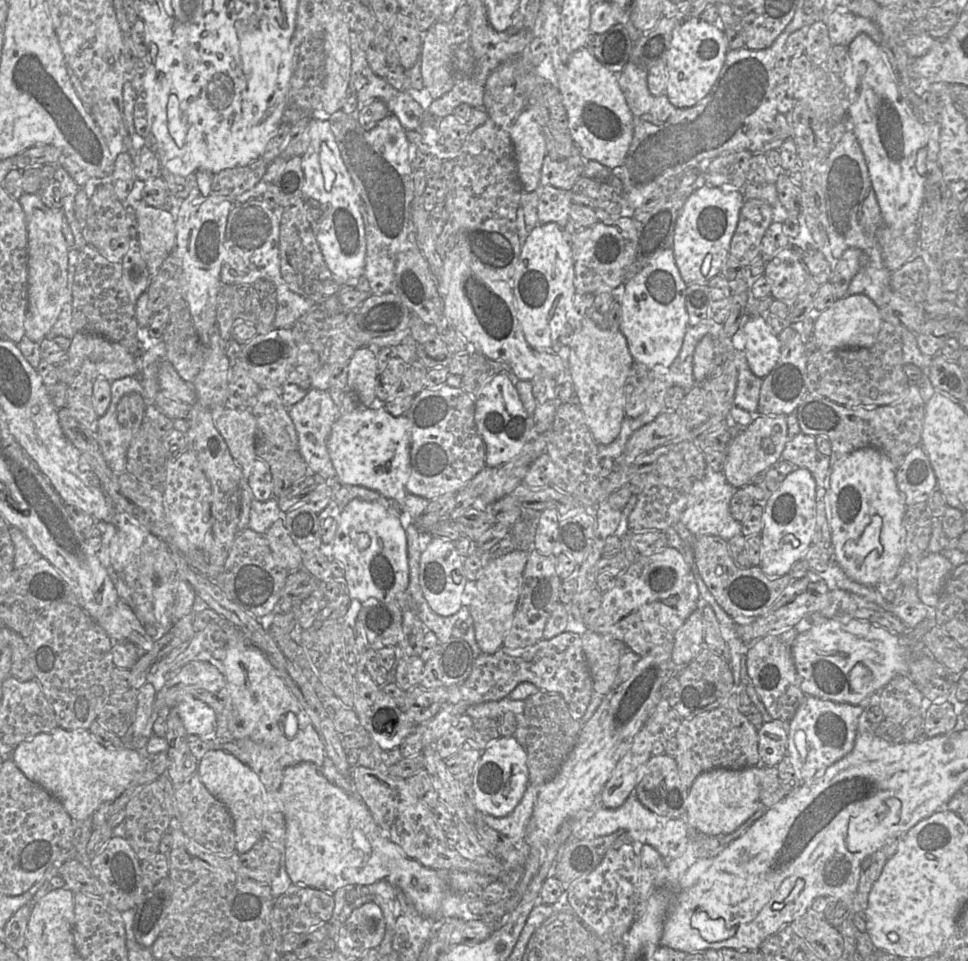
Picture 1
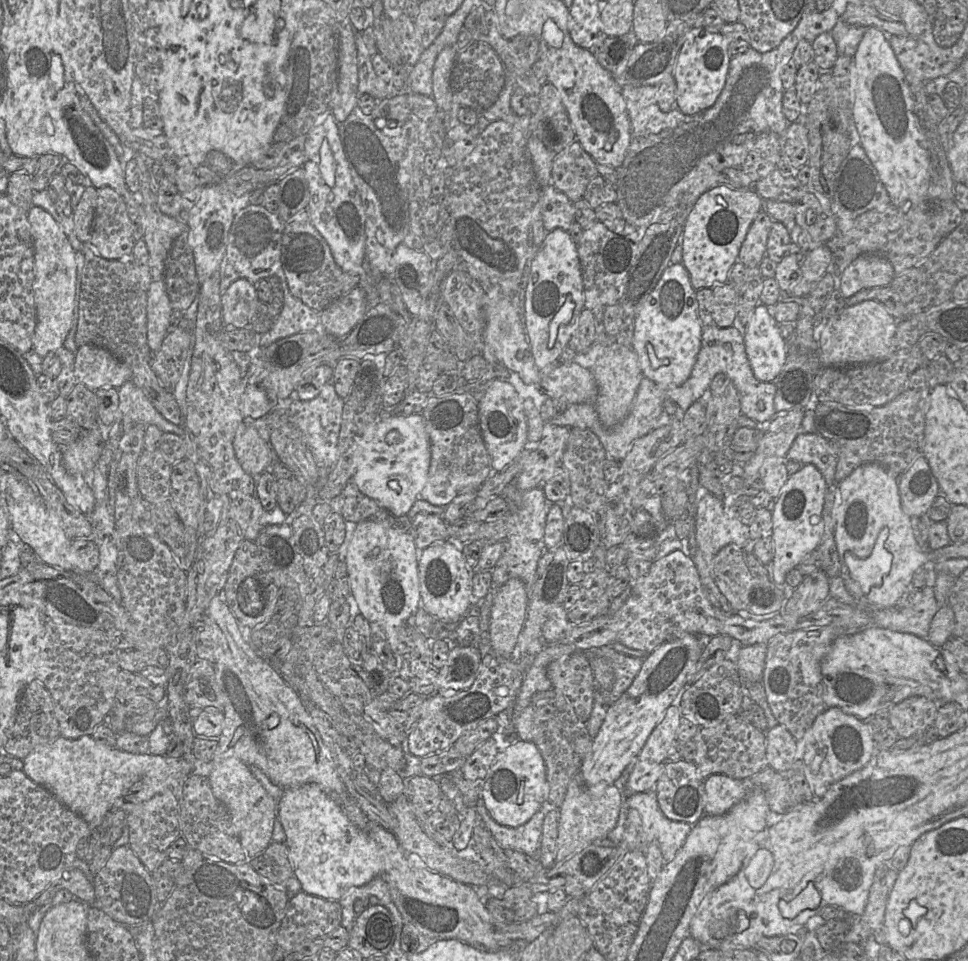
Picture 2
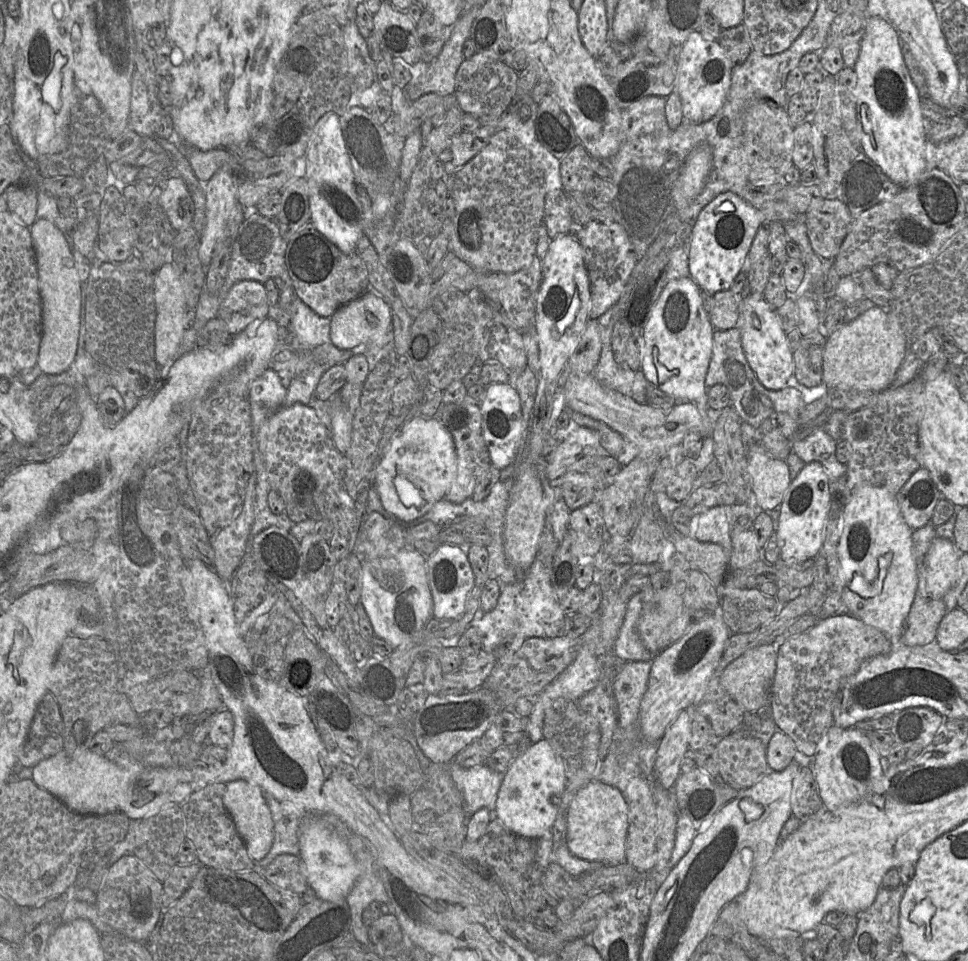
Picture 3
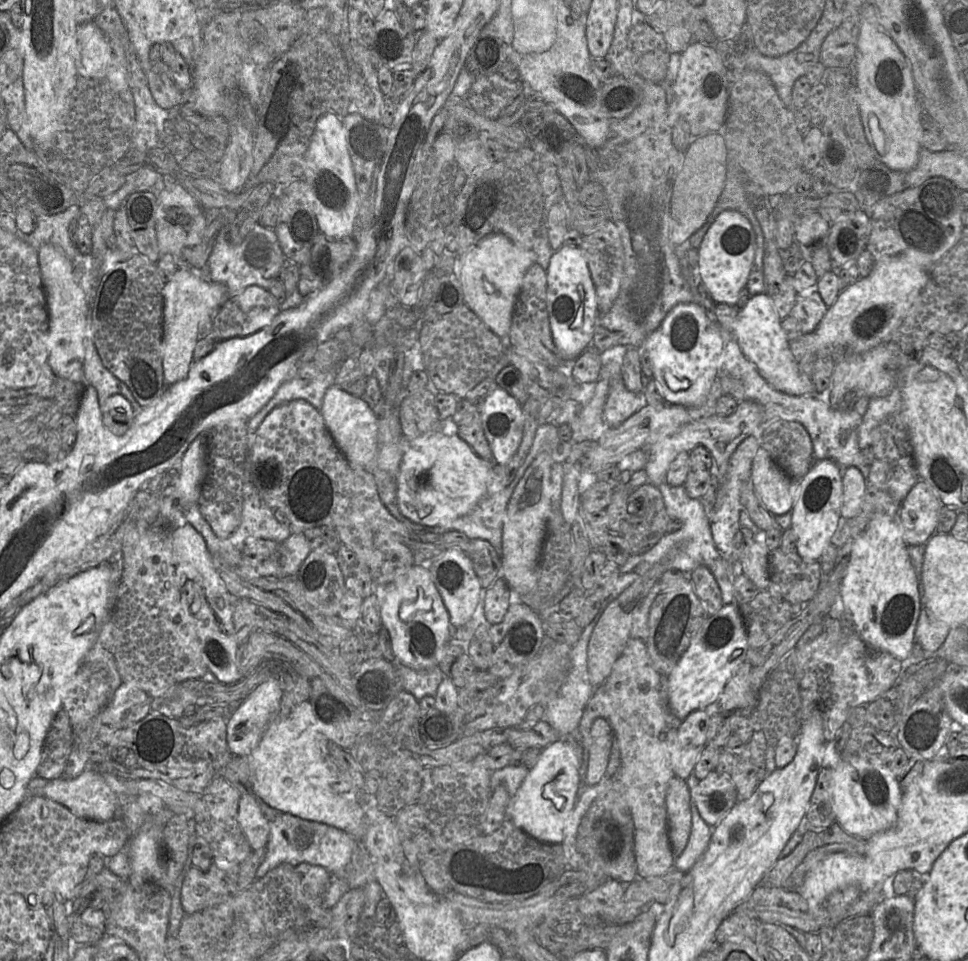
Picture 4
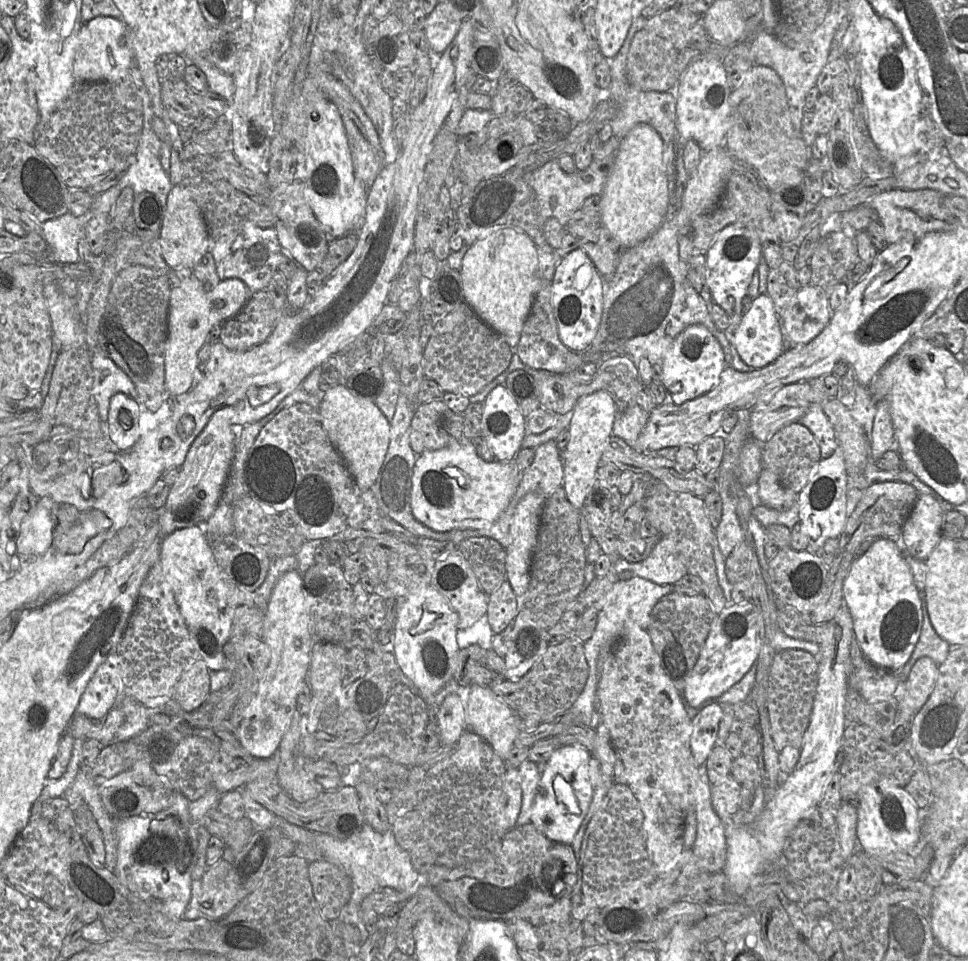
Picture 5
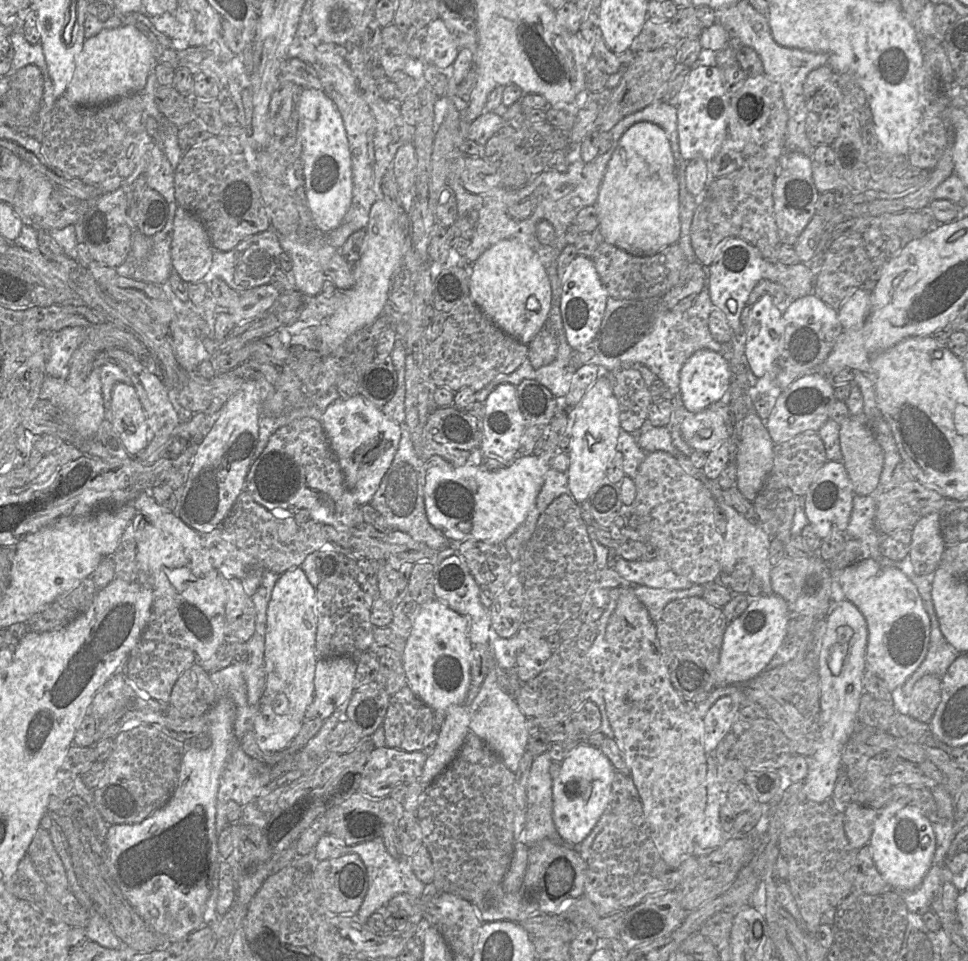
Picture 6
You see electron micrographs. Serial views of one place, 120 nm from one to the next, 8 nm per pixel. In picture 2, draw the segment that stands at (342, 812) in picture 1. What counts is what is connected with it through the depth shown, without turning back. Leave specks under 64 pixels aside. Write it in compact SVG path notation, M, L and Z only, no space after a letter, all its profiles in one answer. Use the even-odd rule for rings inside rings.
M316 784L283 789L277 803L277 819L286 835L293 874L307 894L339 902L347 890L384 872L378 844L367 831L351 823L338 801Z

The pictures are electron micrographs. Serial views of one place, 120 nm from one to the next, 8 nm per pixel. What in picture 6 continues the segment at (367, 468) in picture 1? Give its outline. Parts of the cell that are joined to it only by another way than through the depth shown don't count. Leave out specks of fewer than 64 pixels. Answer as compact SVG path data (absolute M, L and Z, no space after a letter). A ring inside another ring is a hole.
M555 454L529 455L517 458L507 467L497 471L487 471L479 466L453 465L438 455L432 455L425 463L425 483L423 497L427 518L431 525L452 543L464 540L479 540L489 543L503 543L526 520L535 505L543 486L545 474L550 468L550 460Z

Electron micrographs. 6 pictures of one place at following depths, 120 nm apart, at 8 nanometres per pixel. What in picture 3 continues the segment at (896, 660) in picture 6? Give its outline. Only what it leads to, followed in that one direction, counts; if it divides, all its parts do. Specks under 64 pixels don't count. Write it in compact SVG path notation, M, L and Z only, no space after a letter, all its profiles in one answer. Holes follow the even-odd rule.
M863 484L843 504L842 532L838 544L842 599L850 614L881 631L892 645L900 644L904 625L918 591L918 569L914 557L913 530L905 522L897 498L885 488Z

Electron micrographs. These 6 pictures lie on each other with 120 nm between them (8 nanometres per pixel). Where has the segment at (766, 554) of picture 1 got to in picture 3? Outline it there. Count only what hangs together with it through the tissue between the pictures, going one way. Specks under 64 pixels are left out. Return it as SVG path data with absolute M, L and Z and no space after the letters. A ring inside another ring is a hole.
M819 462L807 463L792 479L779 505L781 507L780 517L775 531L780 546L780 557L784 563L798 565L805 560L815 559L819 555L832 497L830 479Z

